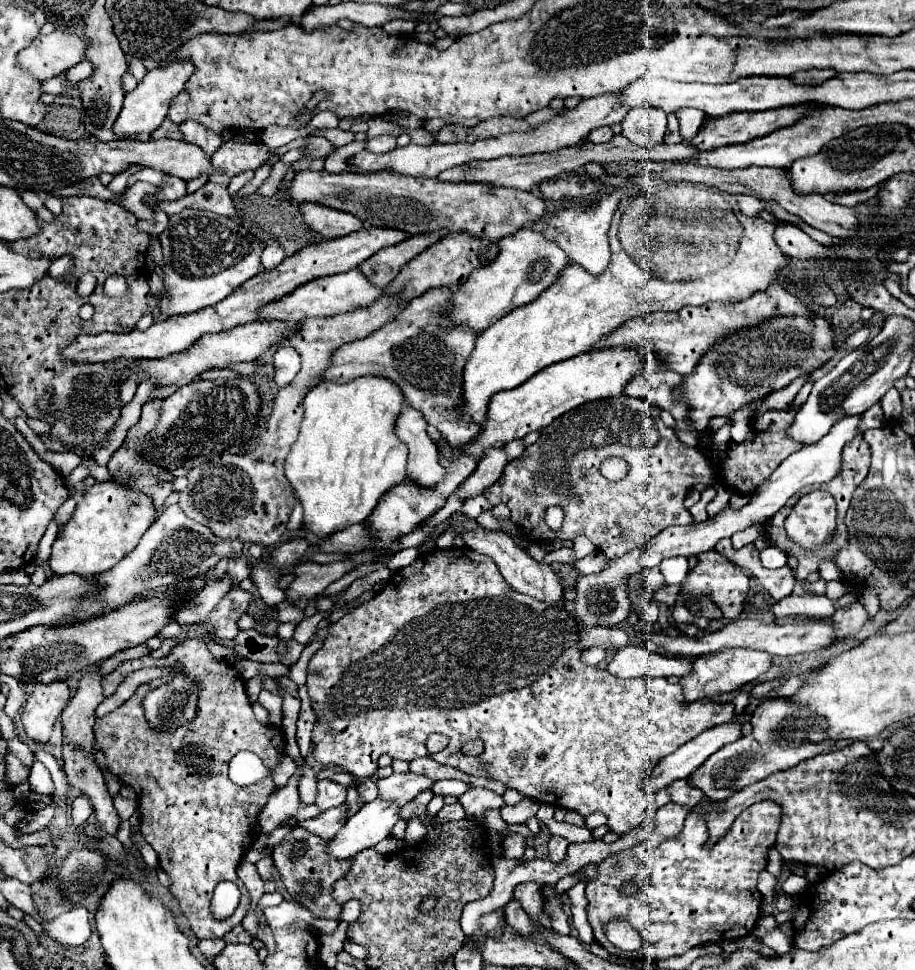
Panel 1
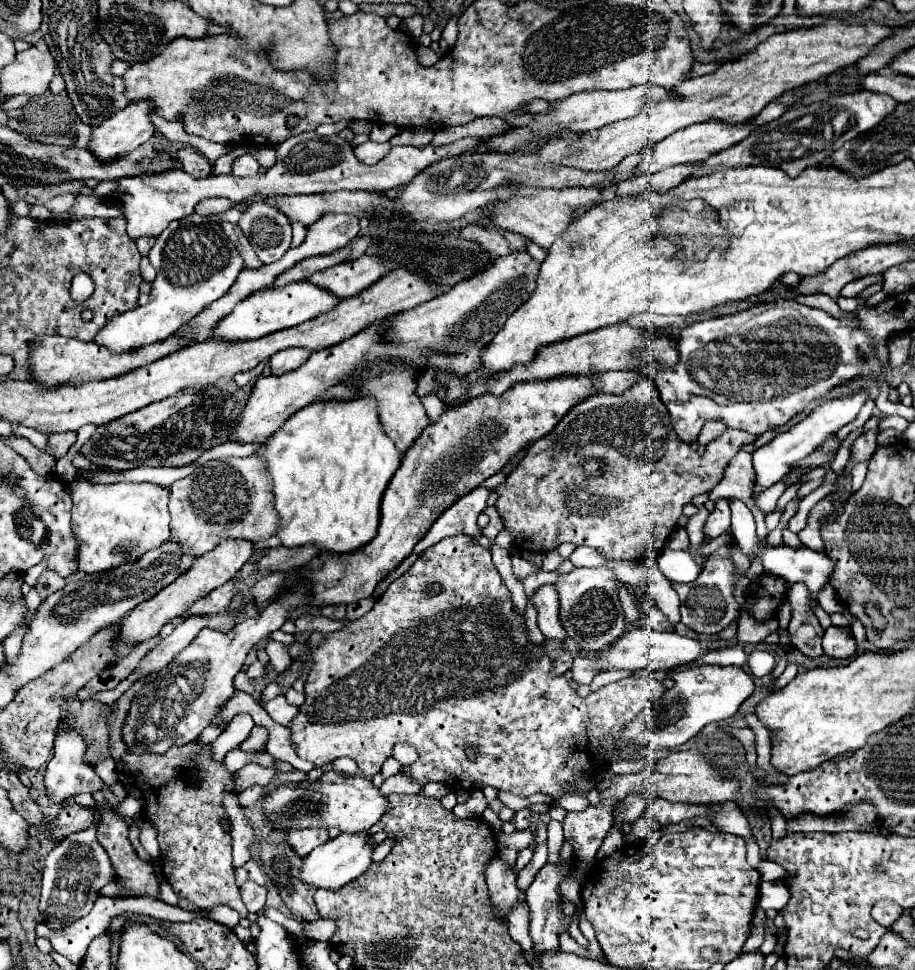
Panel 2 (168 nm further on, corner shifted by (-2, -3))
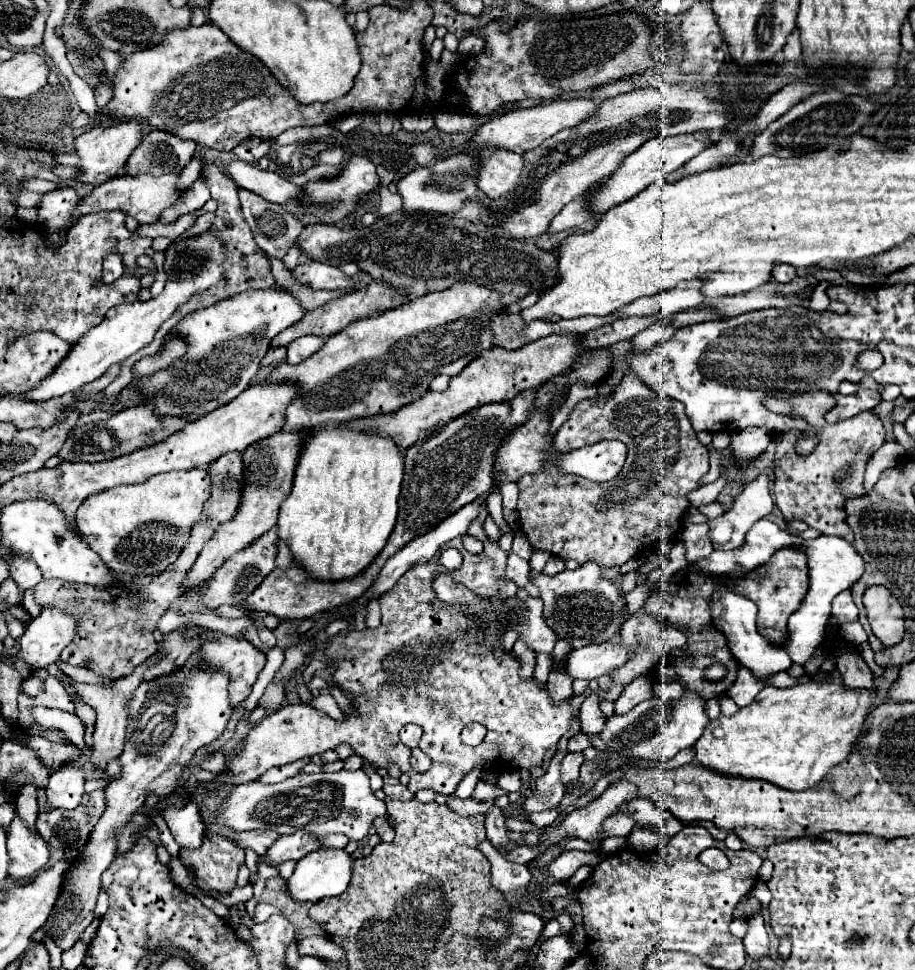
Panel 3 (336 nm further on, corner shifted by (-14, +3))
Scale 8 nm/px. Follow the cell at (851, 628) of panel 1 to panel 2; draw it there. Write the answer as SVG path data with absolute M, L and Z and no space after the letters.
M829 627L823 635L823 651L833 659L847 659L855 653L855 639L837 627Z

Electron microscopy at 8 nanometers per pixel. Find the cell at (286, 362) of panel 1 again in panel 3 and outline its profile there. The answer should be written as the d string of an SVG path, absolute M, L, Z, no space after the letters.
M315 335L295 339L293 343L287 345L287 363L297 365L297 363L309 359L313 353L317 353L321 349L321 345L323 345L323 339L315 337Z

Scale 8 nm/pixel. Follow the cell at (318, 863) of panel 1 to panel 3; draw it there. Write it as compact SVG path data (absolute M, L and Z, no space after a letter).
M263 829L263 831L247 831L247 833L237 833L233 837L233 841L239 847L249 847L253 849L257 855L265 855L267 849L279 839L279 833L271 831L271 829Z

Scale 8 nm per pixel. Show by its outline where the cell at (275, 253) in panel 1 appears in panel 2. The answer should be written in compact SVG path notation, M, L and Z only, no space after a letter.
M257 199L245 205L237 223L263 263L283 257L291 245L291 223L275 207Z

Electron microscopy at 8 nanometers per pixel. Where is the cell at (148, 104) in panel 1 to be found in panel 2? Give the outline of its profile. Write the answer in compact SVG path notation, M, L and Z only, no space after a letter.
M147 101L131 103L123 111L117 111L91 131L87 149L101 163L109 163L121 159L123 155L129 155L133 149L153 137L155 127L147 117L151 111L153 107L149 107Z

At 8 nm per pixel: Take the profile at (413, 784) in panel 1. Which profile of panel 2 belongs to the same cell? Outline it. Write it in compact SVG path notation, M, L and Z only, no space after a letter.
M327 769L317 781L297 785L279 785L263 795L261 811L273 829L309 829L339 827L341 833L361 833L373 827L387 811L387 797L361 775L345 775Z

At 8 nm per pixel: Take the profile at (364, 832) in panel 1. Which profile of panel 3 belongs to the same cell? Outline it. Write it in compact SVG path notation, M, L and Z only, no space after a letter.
M317 849L305 855L297 867L295 873L287 881L287 889L293 899L297 901L321 901L323 897L333 897L341 895L349 883L351 883L351 873L353 873L353 857L345 849Z

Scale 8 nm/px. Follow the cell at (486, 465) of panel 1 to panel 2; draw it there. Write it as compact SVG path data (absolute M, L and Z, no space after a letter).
M477 487L469 495L461 497L455 505L451 505L443 515L433 523L431 531L415 545L413 555L421 555L425 549L433 547L445 537L455 537L455 535L481 535L481 529L477 527L477 515L487 507L487 497L489 489Z

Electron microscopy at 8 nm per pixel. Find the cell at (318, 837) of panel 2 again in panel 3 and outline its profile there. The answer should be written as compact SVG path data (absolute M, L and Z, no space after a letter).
M299 831L299 833L291 833L291 835L281 835L277 839L277 843L267 851L267 857L273 863L281 863L287 859L299 861L301 857L305 857L307 853L311 853L319 847L321 847L321 841L315 835Z

